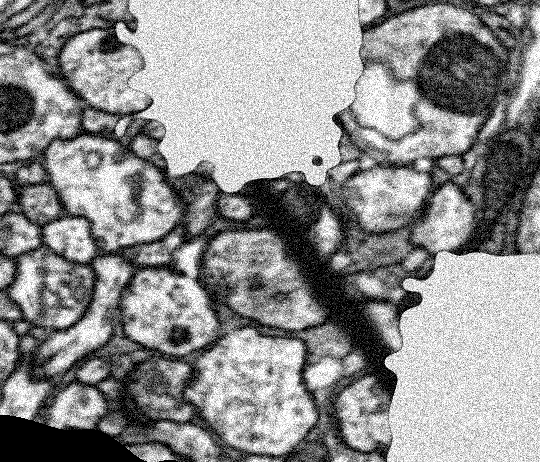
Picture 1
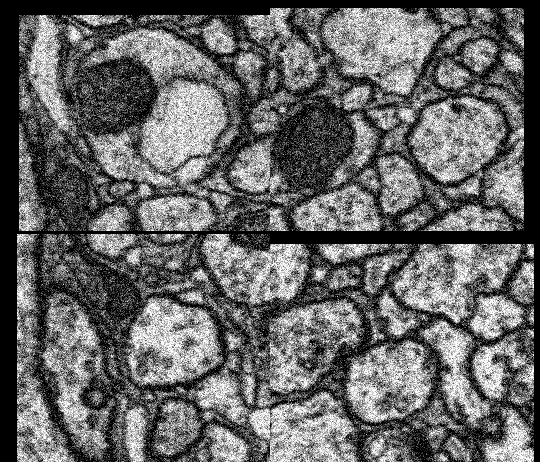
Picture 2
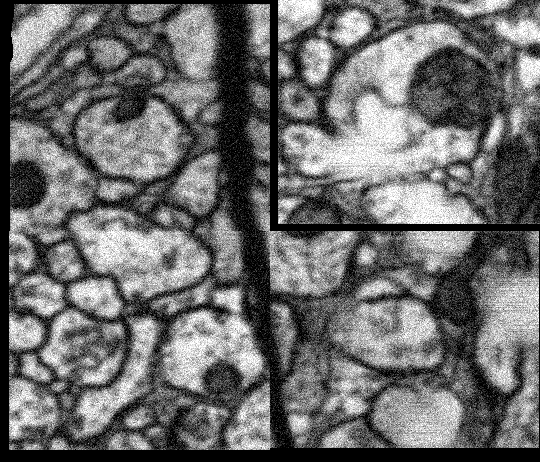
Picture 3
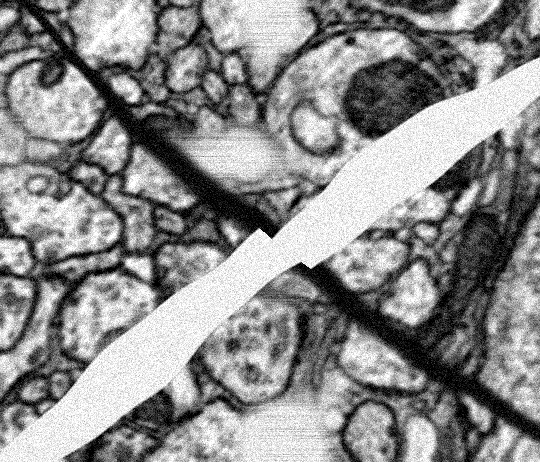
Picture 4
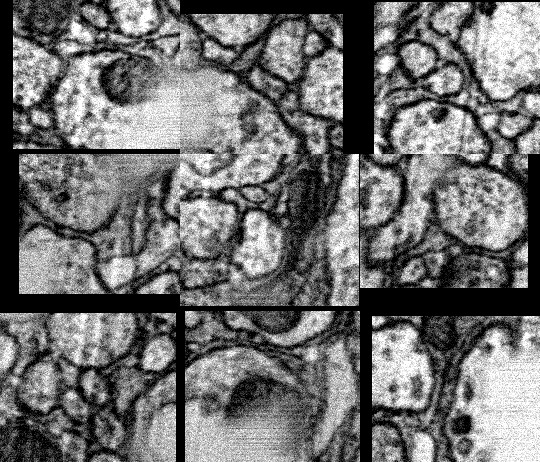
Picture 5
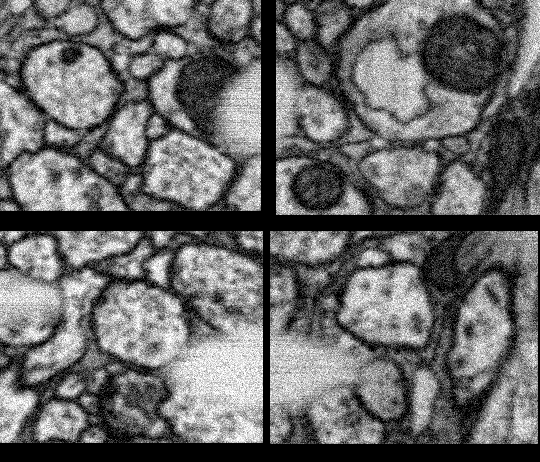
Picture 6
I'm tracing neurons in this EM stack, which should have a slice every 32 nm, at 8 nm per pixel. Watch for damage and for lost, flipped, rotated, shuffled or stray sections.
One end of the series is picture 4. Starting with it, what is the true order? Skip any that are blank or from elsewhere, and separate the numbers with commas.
4, 3, 1, 6, 5, 2

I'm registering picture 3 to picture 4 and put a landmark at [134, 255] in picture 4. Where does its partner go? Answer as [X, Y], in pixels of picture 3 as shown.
[225, 290]

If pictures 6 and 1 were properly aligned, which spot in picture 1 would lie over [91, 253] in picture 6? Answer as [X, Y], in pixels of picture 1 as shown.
[124, 237]

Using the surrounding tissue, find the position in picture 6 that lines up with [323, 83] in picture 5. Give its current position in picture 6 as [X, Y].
[165, 165]

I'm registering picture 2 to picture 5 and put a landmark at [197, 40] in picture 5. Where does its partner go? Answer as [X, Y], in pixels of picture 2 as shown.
[486, 178]

